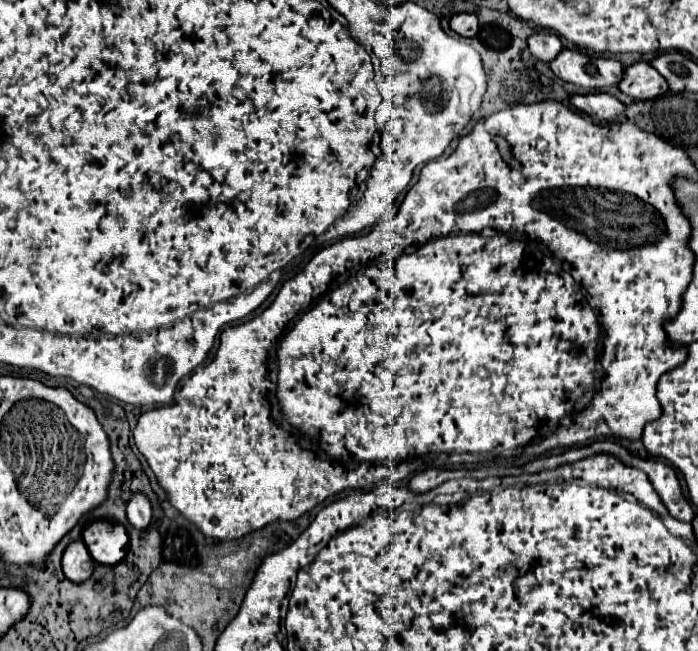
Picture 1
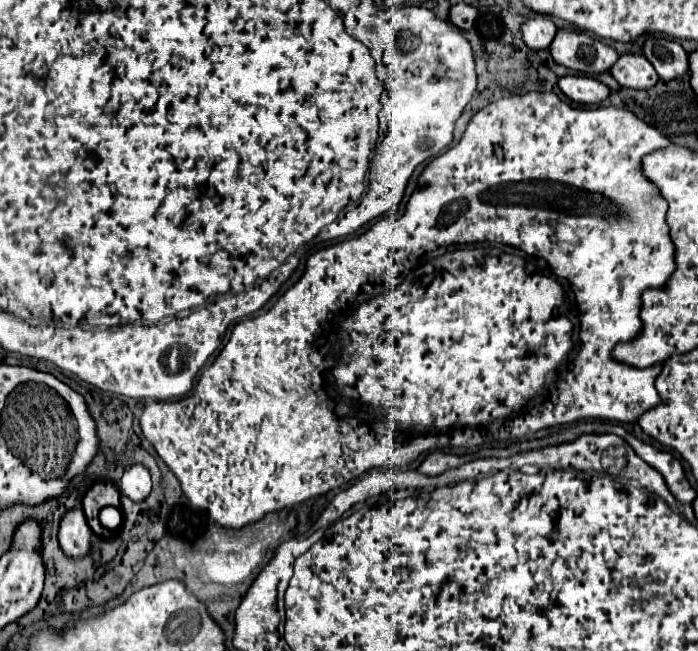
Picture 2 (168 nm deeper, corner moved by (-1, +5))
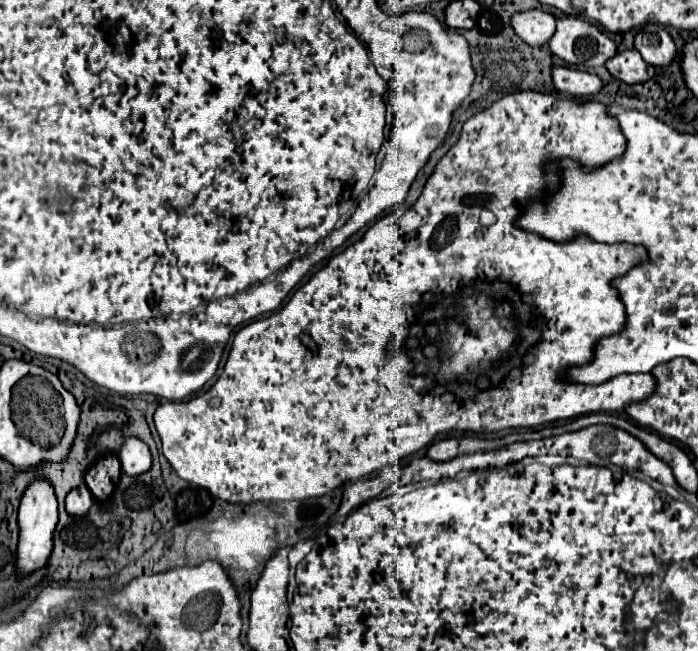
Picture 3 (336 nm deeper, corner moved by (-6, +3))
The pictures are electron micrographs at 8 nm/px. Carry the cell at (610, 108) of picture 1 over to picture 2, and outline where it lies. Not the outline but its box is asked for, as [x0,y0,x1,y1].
[557,74,609,104]

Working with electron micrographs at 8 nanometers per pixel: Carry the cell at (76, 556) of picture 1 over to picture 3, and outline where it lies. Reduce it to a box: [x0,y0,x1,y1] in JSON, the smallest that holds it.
[66,484,94,518]

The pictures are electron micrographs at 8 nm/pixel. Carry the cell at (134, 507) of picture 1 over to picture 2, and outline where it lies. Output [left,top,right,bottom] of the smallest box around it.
[119,464,151,502]

